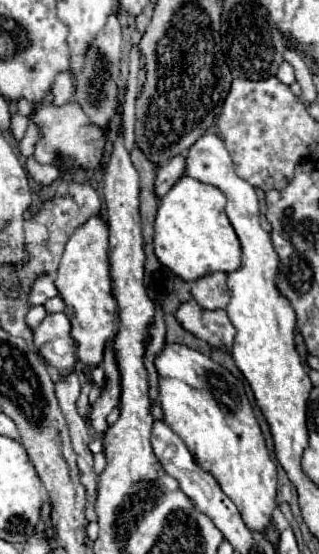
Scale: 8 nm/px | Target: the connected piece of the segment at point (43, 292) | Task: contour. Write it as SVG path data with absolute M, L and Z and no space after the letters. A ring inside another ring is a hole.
M44 273L44 275L38 275L36 281L32 283L32 289L30 289L30 293L28 293L28 301L30 301L32 307L34 307L34 305L44 305L46 299L56 297L56 295L58 295L58 289L54 287L52 277Z

